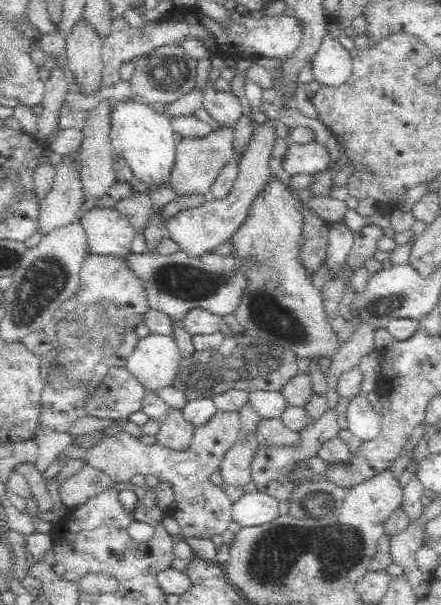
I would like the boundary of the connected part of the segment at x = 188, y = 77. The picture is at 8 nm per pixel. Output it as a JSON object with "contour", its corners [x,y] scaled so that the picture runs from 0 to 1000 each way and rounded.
{"contour":[[[408,74],[356,79],[340,93],[313,94],[299,102],[306,107],[293,132],[299,154],[336,172],[383,174],[444,145],[447,101],[420,89]]]}

